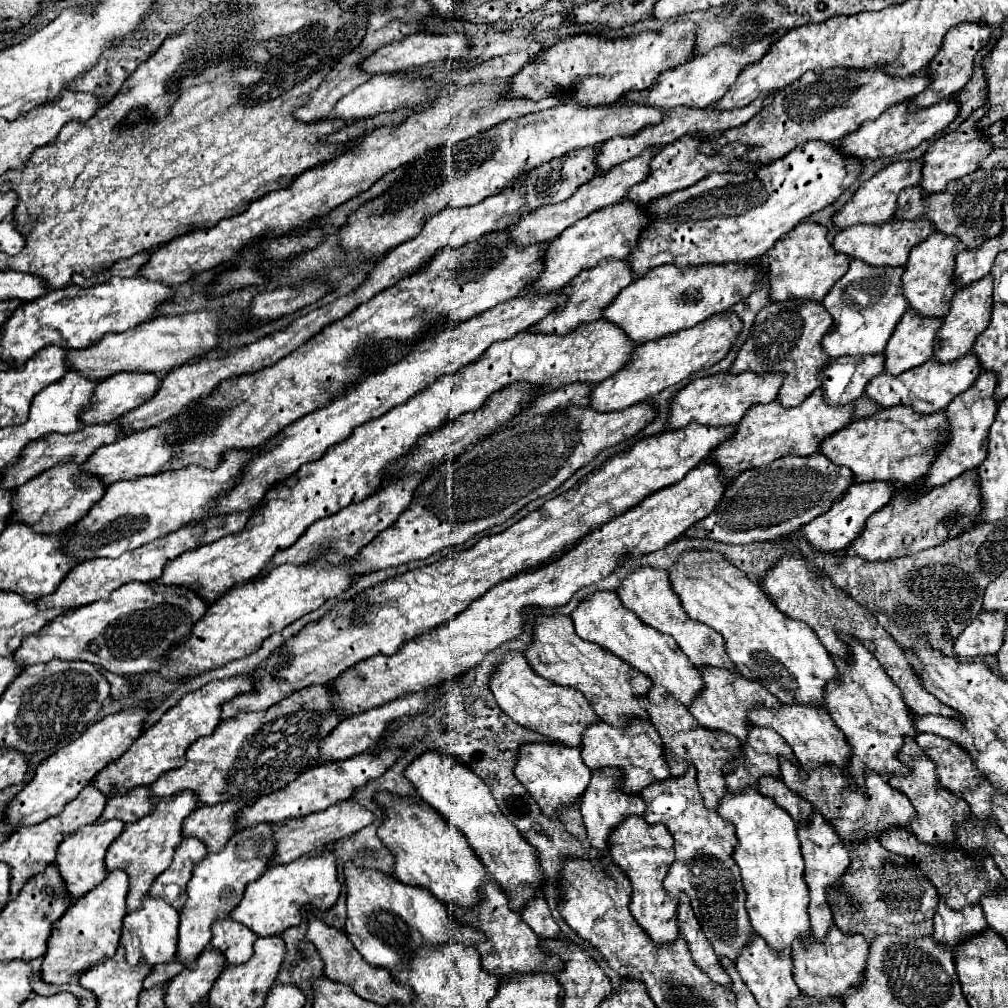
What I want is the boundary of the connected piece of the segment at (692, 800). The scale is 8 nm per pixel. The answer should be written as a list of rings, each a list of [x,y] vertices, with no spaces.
[[[687,766],[687,772],[679,778],[671,776],[667,782],[653,782],[645,786],[643,800],[647,814],[645,822],[661,822],[667,826],[675,840],[675,862],[665,878],[665,888],[673,898],[685,892],[691,898],[695,916],[703,924],[703,932],[715,948],[715,954],[737,960],[741,948],[751,938],[751,924],[745,910],[745,890],[741,884],[739,866],[731,858],[735,848],[735,826],[719,818],[715,810],[703,806],[703,798],[697,790],[695,768]]]

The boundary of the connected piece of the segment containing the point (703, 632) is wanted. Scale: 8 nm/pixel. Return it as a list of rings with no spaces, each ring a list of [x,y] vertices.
[[[637,566],[621,582],[621,586],[617,588],[617,596],[621,598],[623,606],[629,608],[631,612],[635,612],[645,624],[653,626],[655,630],[659,630],[663,634],[673,636],[675,642],[687,654],[687,658],[691,660],[693,666],[721,666],[721,668],[735,670],[735,666],[731,664],[731,660],[725,654],[725,642],[723,642],[721,634],[715,632],[715,630],[709,630],[701,622],[695,622],[695,620],[687,618],[685,610],[681,608],[681,602],[679,602],[677,594],[671,590],[667,570],[653,568],[653,566]]]

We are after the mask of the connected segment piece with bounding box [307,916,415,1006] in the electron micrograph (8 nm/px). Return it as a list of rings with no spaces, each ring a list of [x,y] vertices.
[[[317,916],[309,918],[307,940],[311,940],[315,944],[315,948],[319,950],[319,956],[323,956],[325,976],[335,980],[335,982],[349,984],[353,988],[353,992],[359,994],[361,998],[377,1002],[379,1006],[387,1006],[389,1002],[401,1002],[401,1004],[413,1002],[415,996],[413,996],[413,990],[409,986],[397,984],[395,978],[391,974],[387,974],[387,970],[379,970],[379,966],[367,966],[367,962],[363,962],[363,956],[351,946],[347,936],[341,930],[327,926],[321,918],[317,918]]]

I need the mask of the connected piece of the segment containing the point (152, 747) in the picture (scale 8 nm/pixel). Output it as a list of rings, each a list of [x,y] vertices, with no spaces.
[[[253,674],[227,678],[227,680],[213,680],[207,686],[203,686],[201,690],[183,696],[171,710],[167,710],[161,716],[161,720],[155,726],[151,726],[147,732],[143,732],[119,760],[105,766],[93,778],[93,786],[97,790],[103,790],[107,796],[123,796],[123,794],[129,794],[133,788],[149,786],[161,774],[183,766],[185,750],[197,738],[213,734],[213,730],[221,722],[221,706],[227,700],[235,698],[237,694],[249,692],[249,690],[253,690]]]

